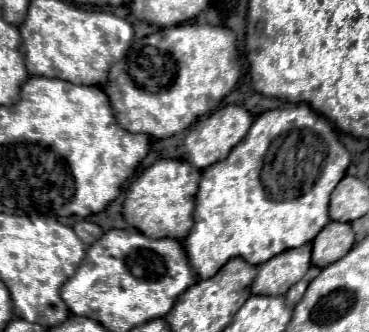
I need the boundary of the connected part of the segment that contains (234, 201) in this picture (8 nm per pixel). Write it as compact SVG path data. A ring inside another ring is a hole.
M305 103L268 110L256 117L246 138L228 154L226 160L208 166L206 174L202 172L200 190L196 194L194 226L184 240L178 240L184 245L192 270L200 278L212 278L230 258L236 256L256 266L264 264L284 250L300 248L312 242L316 234L330 222L330 194L338 184L330 182L332 176L320 174L320 182L316 182L312 194L306 194L308 190L304 188L304 194L290 202L268 200L260 182L262 158L276 136L306 126L319 135L320 124L328 124L327 119Z

